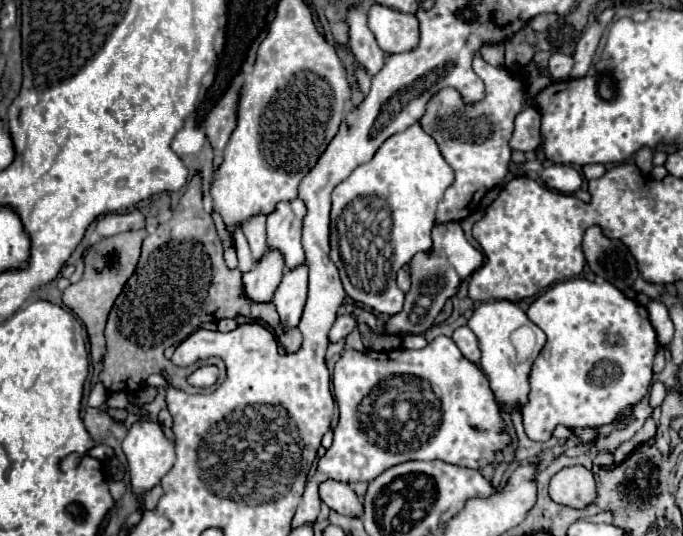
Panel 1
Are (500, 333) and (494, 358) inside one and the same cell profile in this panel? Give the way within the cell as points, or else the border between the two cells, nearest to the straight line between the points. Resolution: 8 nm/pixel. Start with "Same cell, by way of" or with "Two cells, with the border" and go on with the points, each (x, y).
Same cell, by way of (495, 346)

